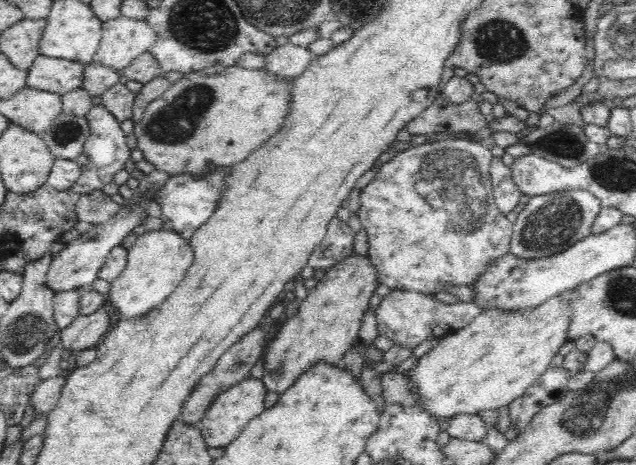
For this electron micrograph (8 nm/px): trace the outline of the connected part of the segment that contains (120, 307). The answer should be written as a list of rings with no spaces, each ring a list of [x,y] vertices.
[[[161,229],[137,237],[135,245],[128,249],[127,259],[124,272],[110,282],[110,290],[105,294],[115,320],[139,318],[159,306],[181,284],[195,260],[195,252],[191,242],[181,238],[179,233]]]

